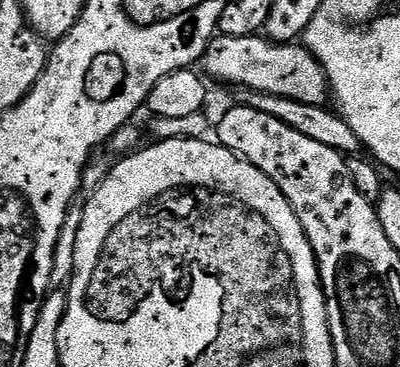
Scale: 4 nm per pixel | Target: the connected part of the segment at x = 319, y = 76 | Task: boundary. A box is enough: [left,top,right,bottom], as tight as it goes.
[203,34,330,108]

